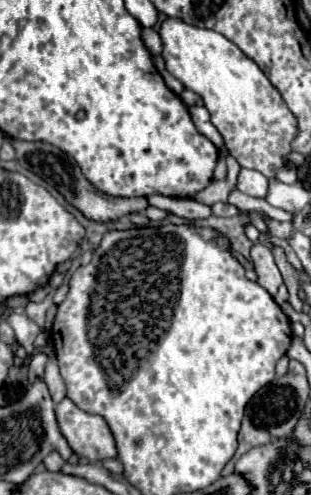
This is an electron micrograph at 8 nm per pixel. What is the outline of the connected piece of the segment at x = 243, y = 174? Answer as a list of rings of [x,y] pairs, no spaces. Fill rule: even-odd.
[[[241,168],[239,178],[237,178],[237,190],[255,198],[265,198],[267,194],[267,178],[261,172],[249,170],[249,168]]]

